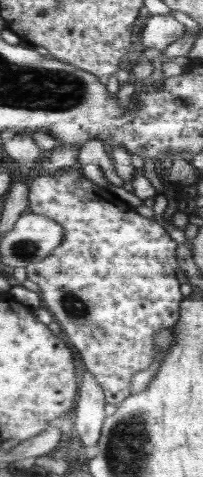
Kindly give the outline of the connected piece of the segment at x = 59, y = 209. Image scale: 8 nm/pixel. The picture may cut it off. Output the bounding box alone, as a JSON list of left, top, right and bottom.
[25,168,184,406]

